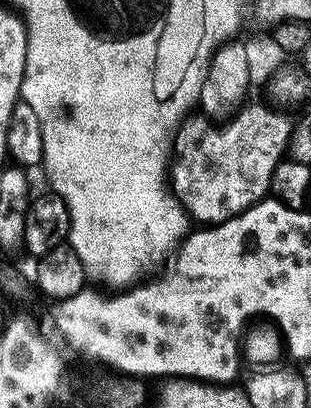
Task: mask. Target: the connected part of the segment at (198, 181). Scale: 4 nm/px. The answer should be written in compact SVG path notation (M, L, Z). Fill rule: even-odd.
M245 104L227 118L225 125L215 125L213 118L189 115L184 118L180 130L174 138L174 152L170 157L170 188L180 200L180 205L188 212L193 222L211 227L221 221L228 221L246 211L251 205L269 196L272 177L280 162L285 160L294 136L294 121L284 113L271 109L268 105Z

